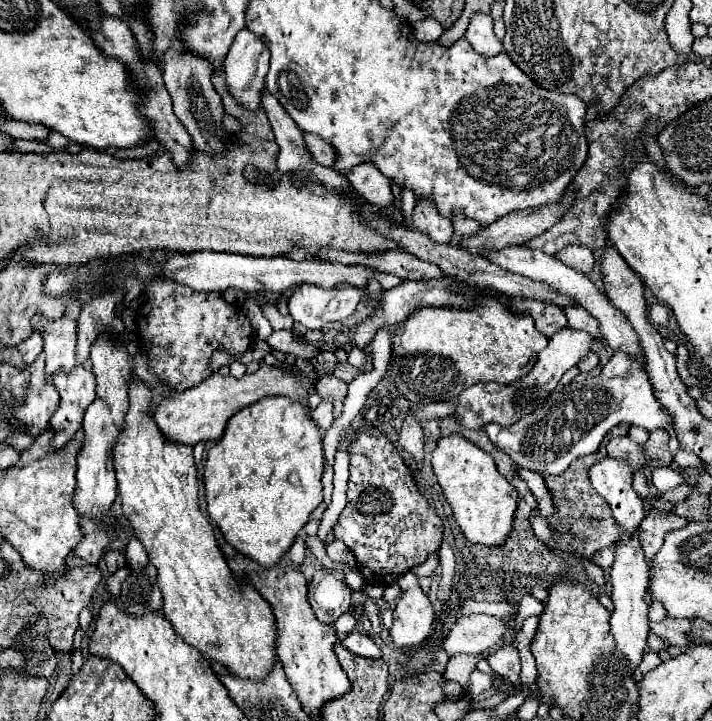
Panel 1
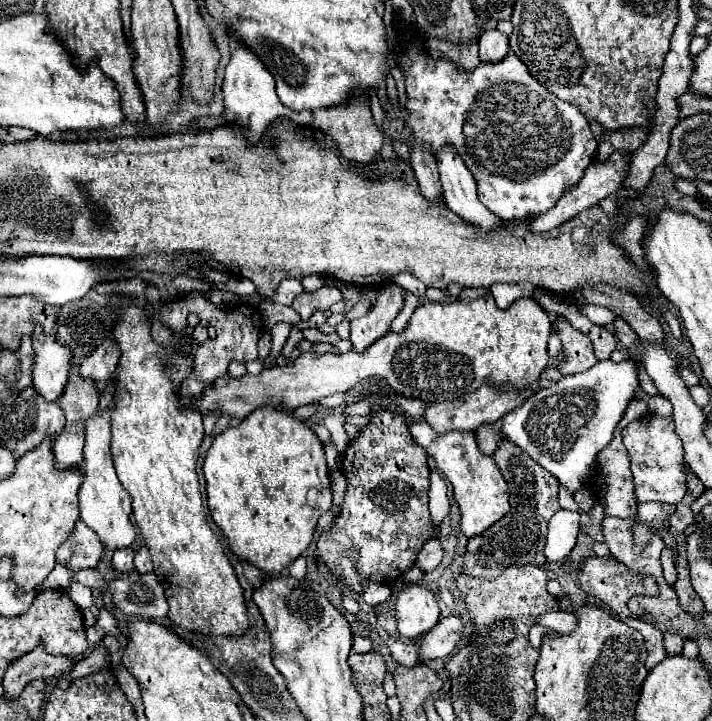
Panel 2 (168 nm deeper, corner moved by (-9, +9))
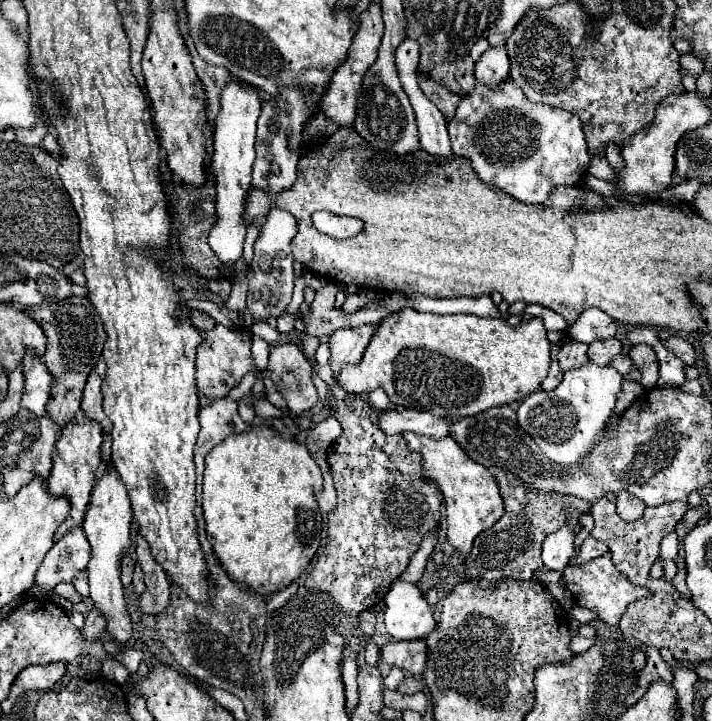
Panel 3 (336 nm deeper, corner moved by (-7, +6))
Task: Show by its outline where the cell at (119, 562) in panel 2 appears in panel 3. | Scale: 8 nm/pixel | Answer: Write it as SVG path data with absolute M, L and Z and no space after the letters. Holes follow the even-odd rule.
M126 555L122 559L122 585L128 587L132 583L132 571L134 571L134 559L130 555Z

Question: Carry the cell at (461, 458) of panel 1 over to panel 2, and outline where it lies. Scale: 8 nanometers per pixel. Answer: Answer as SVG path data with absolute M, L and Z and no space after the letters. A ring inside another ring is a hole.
M424 422L410 424L412 440L422 446L428 456L434 458L436 468L446 476L446 480L454 488L454 500L460 508L460 532L466 538L482 534L494 522L498 522L510 508L508 504L508 486L502 472L496 468L492 456L484 456L476 444L474 432L448 432L444 436L436 436Z

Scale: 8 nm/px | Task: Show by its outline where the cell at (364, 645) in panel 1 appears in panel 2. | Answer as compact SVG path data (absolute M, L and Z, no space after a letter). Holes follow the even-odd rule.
M354 636L354 646L352 646L352 650L354 650L356 654L366 654L366 652L370 652L370 650L372 650L372 640L370 640L370 636Z

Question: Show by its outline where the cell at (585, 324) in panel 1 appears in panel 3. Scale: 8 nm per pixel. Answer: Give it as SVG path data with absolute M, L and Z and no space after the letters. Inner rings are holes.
M634 345L630 359L634 361L634 365L642 371L642 387L650 389L654 387L656 379L658 379L658 361L656 361L656 353L650 345Z

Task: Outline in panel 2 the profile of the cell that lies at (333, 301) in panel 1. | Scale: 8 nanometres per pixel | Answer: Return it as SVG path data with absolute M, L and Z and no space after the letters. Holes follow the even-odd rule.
M400 273L394 276L388 284L400 286L413 294L416 294L418 297L424 296L427 289L423 282L406 273Z

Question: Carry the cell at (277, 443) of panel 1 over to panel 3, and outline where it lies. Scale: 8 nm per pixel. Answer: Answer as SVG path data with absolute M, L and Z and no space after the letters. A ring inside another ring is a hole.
M254 425L218 443L206 455L202 509L206 535L226 573L260 595L296 581L320 547L318 491L322 471L308 447L280 437L274 427Z

